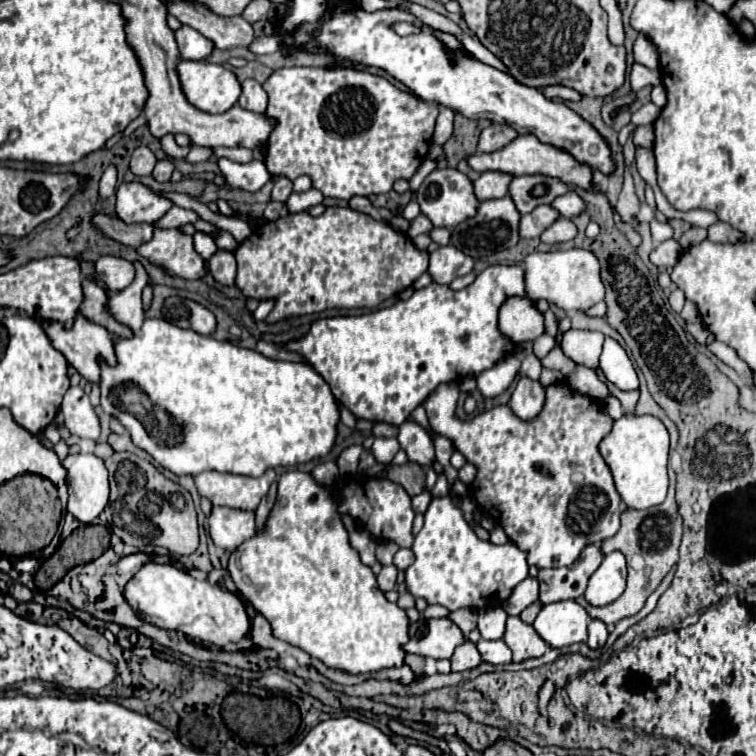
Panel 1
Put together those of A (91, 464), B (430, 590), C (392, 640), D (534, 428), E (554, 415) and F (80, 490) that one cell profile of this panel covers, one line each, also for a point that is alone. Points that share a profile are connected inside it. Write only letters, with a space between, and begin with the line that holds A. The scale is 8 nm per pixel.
A F
B
C
D E

